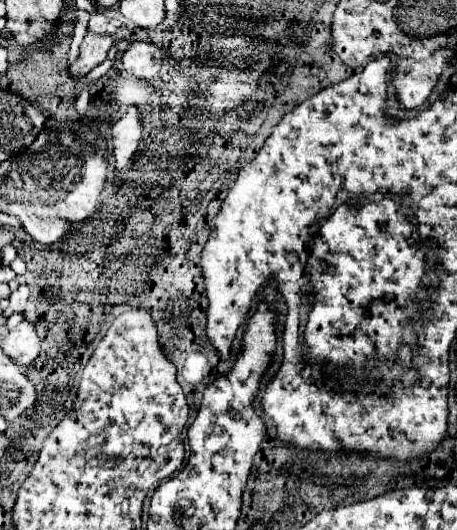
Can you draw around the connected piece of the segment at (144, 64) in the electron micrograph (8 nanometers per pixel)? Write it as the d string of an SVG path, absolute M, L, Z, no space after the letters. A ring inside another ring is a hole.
M133 42L123 54L123 68L135 78L155 78L163 64L161 50L151 42Z

